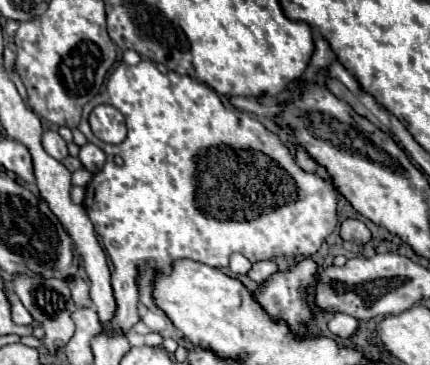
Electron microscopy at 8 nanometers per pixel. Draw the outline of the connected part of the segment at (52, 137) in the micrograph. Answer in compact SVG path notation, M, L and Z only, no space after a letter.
M46 131L42 135L42 145L46 149L48 155L52 155L56 161L62 161L66 155L68 155L68 149L66 149L66 141L60 137L60 133L56 131Z

